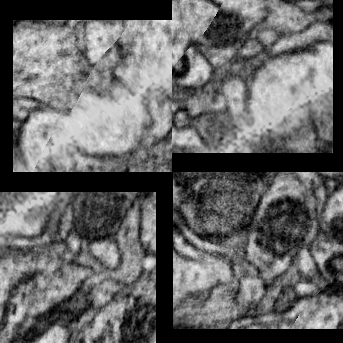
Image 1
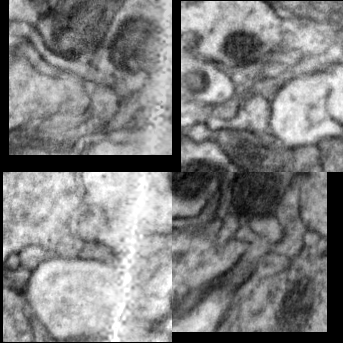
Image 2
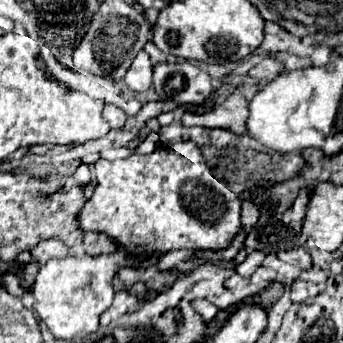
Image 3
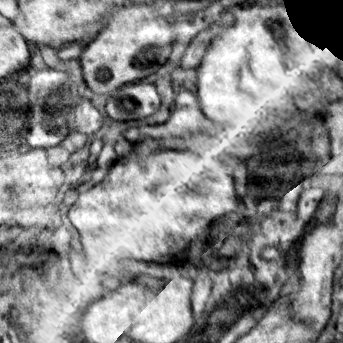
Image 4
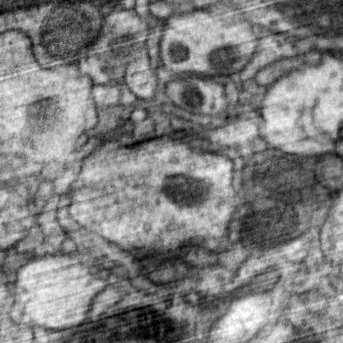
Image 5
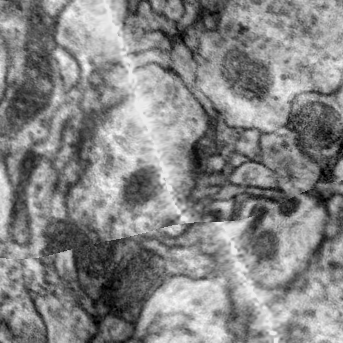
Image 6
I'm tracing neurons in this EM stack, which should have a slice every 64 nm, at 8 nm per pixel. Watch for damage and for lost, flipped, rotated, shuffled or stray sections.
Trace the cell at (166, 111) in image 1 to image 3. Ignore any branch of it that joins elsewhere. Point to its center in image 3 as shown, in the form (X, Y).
(125, 302)

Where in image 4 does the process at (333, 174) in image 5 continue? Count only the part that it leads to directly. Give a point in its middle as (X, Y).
(312, 95)

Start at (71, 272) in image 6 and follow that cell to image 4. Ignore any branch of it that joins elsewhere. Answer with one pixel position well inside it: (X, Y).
(339, 162)

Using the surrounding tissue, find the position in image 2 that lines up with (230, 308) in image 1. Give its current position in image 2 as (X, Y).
(78, 124)

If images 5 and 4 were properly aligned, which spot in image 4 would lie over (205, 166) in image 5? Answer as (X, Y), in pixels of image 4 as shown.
(174, 165)

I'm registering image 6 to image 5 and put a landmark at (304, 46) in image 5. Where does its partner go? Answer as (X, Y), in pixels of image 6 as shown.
(252, 342)

